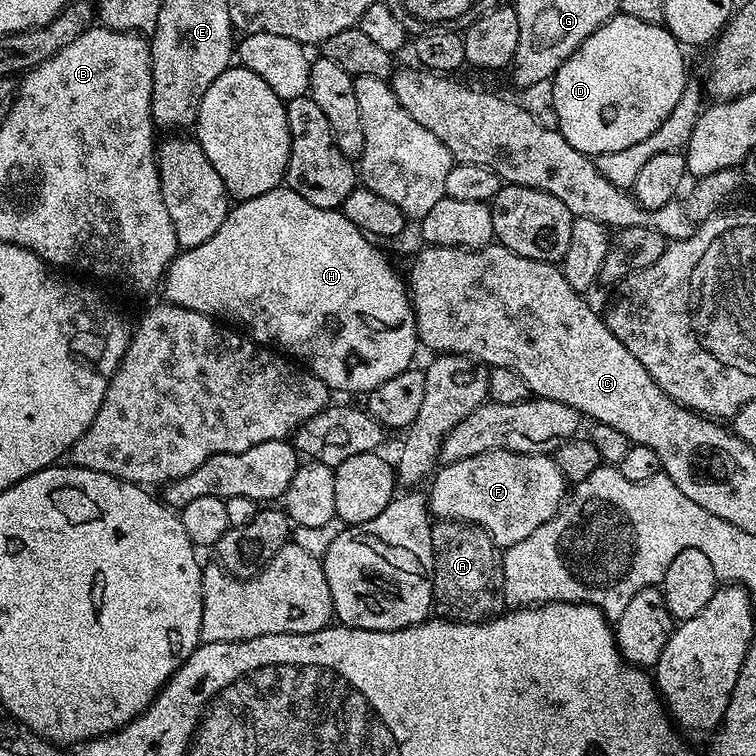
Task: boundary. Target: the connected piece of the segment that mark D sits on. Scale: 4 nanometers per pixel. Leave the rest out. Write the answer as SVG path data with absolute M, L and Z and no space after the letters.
M623 14L611 16L562 66L552 77L554 86L554 110L558 110L558 131L574 150L583 156L593 158L610 154L610 150L626 150L642 138L650 138L666 114L674 110L678 98L682 98L686 77L684 77L684 52L679 40L669 34L663 24L642 22L642 18L630 18Z

